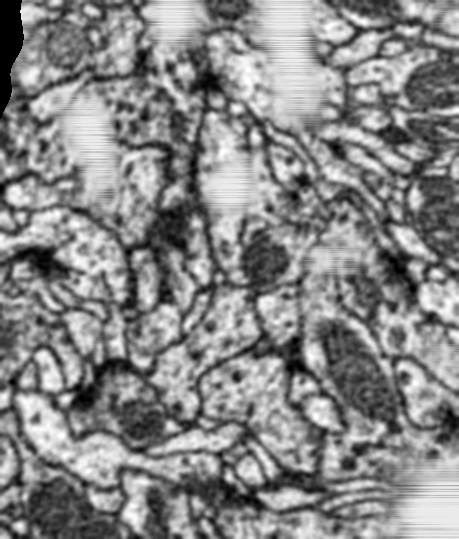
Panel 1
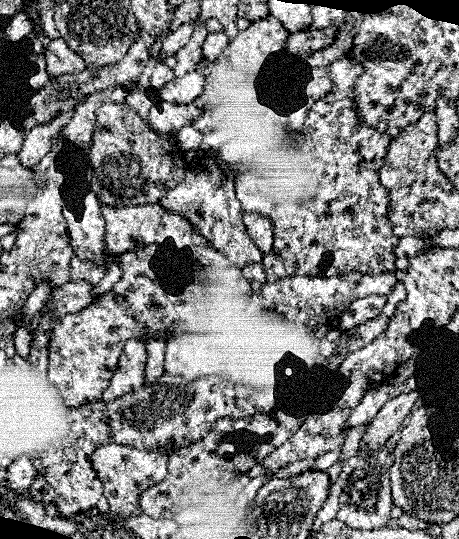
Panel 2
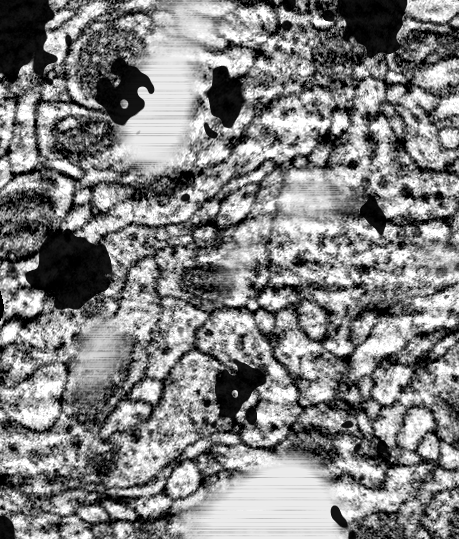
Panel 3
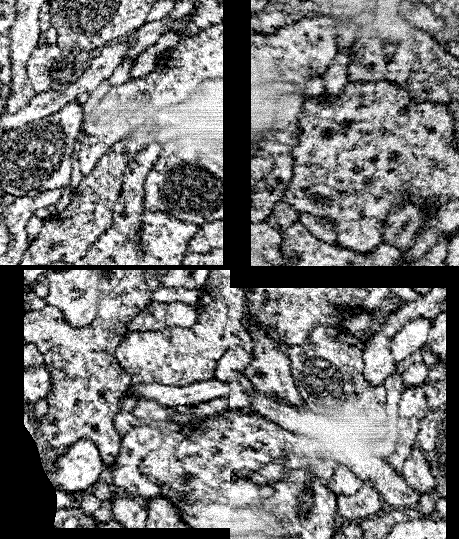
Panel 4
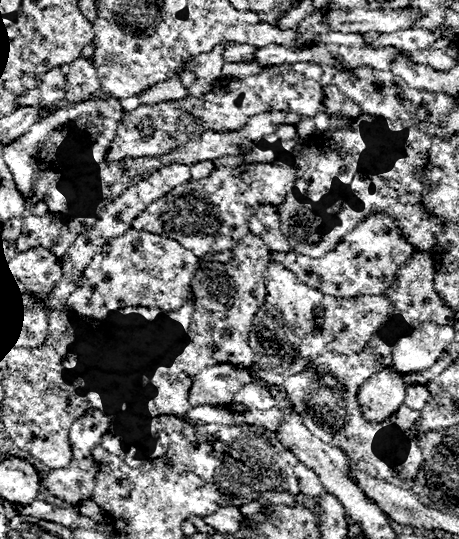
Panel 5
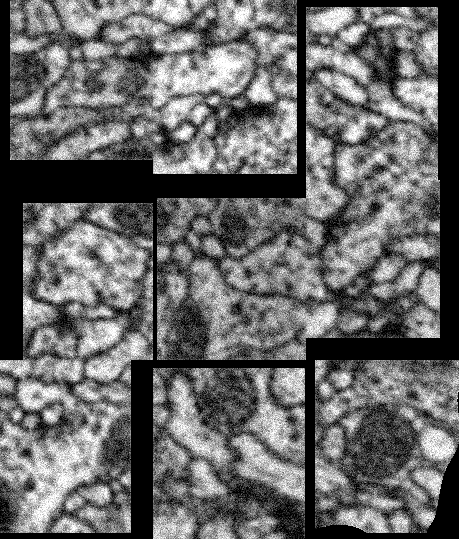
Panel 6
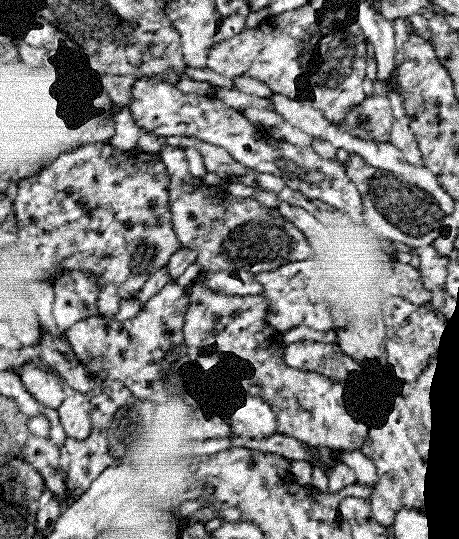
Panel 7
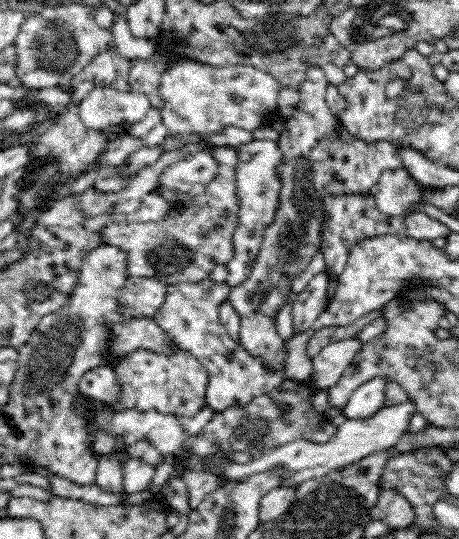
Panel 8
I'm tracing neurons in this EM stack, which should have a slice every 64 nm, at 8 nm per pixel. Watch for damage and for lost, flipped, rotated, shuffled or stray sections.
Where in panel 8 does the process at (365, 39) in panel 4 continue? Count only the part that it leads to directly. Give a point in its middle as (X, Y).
(318, 153)

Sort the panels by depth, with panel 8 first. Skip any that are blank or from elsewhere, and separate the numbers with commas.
8, 1, 3, 2, 4, 7, 6, 5

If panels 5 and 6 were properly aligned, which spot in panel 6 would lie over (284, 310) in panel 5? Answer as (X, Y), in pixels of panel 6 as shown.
(203, 306)

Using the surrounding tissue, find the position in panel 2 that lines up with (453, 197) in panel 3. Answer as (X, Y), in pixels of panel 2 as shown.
(416, 127)

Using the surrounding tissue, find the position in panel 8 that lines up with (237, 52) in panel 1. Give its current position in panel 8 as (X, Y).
(239, 85)

